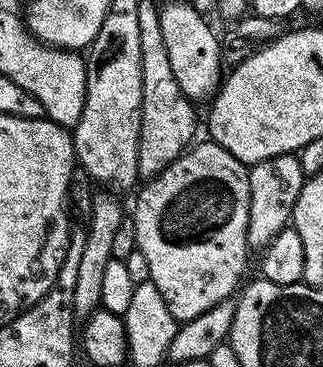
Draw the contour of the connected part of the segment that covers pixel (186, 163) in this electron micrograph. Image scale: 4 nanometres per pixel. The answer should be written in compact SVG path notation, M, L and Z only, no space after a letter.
M202 140L202 144L194 143L163 171L140 185L141 193L131 212L135 222L137 250L147 258L149 279L155 286L159 286L159 294L163 294L167 310L171 310L179 322L199 318L203 310L211 310L211 306L230 299L242 283L245 259L251 255L247 242L249 168L213 140Z

